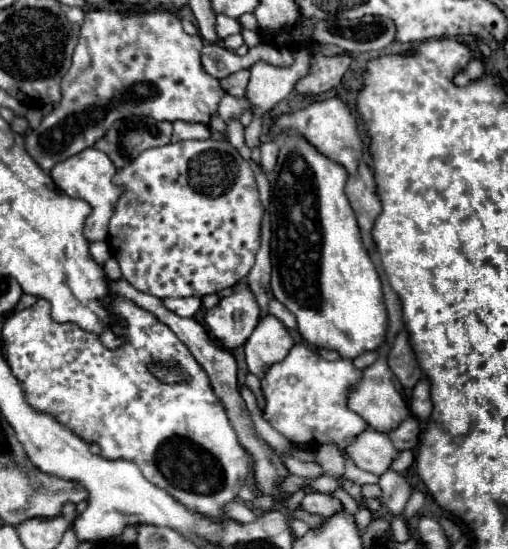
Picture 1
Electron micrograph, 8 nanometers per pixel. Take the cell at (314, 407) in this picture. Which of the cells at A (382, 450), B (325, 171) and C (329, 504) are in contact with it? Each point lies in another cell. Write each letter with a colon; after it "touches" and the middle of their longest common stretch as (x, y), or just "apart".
A: touches (353, 460)
B: touches (309, 345)
C: apart

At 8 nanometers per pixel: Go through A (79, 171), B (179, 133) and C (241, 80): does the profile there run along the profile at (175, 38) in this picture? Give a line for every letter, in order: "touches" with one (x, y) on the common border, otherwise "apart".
A: touches (70, 156)
B: touches (191, 122)
C: touches (222, 87)

